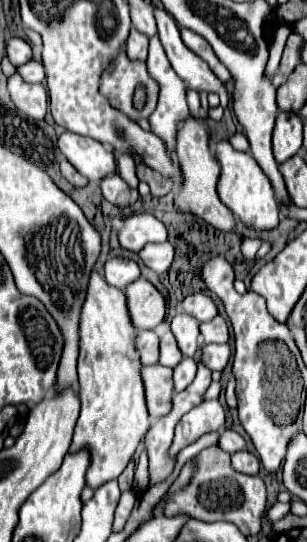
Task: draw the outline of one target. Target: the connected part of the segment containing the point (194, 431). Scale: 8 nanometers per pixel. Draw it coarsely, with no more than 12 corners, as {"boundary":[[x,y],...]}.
{"boundary":[[203,401],[177,425],[171,455],[225,429],[219,401]]}

